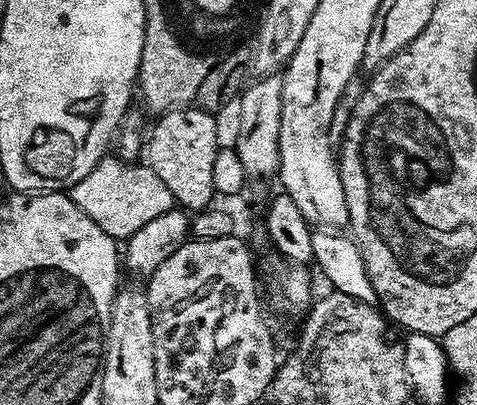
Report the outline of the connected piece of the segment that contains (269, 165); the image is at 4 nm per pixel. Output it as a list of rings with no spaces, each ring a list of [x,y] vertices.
[[[273,73],[249,82],[239,96],[240,128],[236,131],[234,149],[242,161],[242,169],[249,180],[268,179],[280,170],[280,146],[278,145],[278,129],[282,117],[282,89],[284,80]]]

